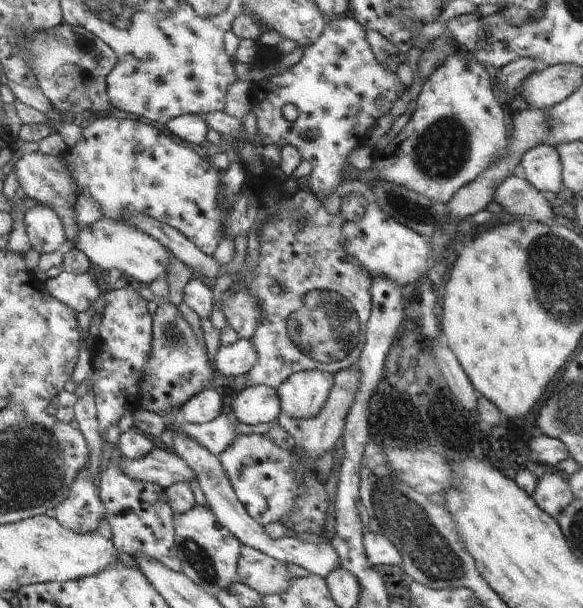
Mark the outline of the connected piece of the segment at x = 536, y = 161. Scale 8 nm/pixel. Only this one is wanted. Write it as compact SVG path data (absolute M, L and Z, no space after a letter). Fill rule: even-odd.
M538 144L536 148L522 152L520 166L524 170L524 182L542 192L560 192L562 184L562 166L554 146Z

